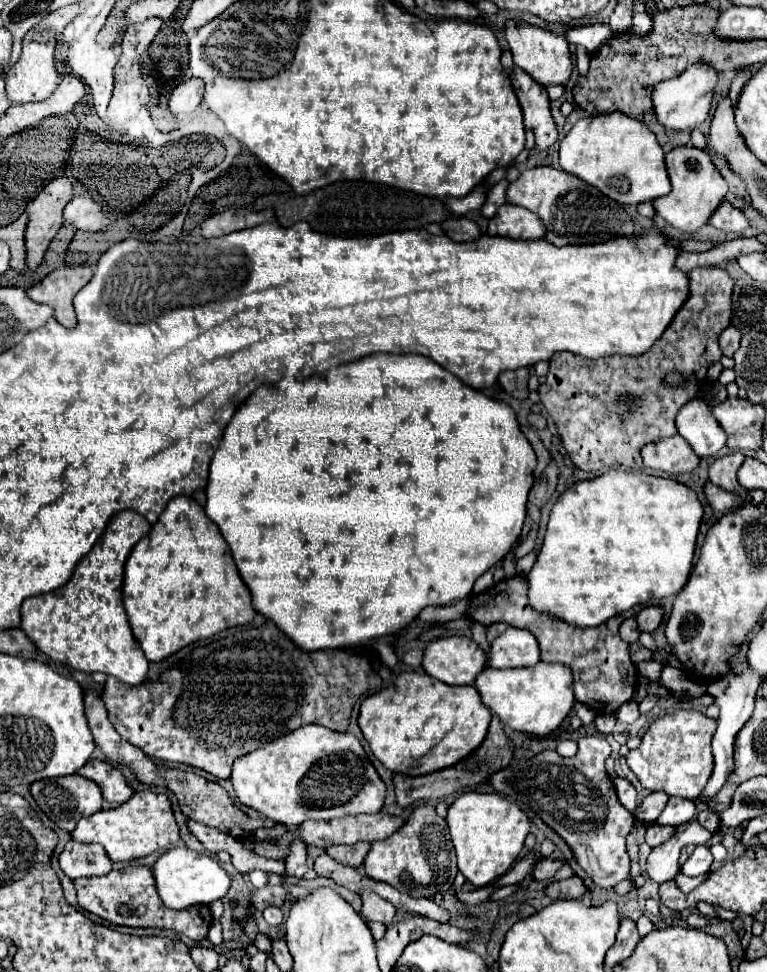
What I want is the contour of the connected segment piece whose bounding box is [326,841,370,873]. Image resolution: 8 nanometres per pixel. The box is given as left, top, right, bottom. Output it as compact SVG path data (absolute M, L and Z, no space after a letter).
M358 841L354 845L332 845L326 849L326 853L334 861L342 861L342 865L350 865L352 869L360 869L360 873L364 873L362 863L364 863L368 849L370 849L370 843Z

